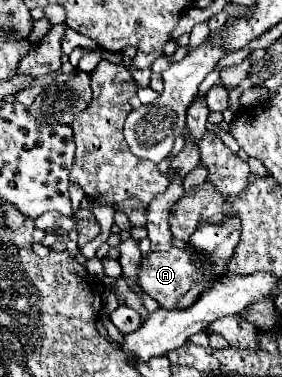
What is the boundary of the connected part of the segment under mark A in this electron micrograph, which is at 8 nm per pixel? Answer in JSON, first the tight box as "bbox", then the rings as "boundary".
{"bbox":[138,246,204,308],"boundary":[[[172,246],[166,252],[150,252],[144,254],[138,268],[138,286],[142,292],[146,292],[150,298],[154,298],[162,308],[188,308],[196,296],[200,296],[200,288],[204,288],[204,280],[200,280],[200,272],[192,268],[192,252],[188,252],[188,246],[184,250]]]}

